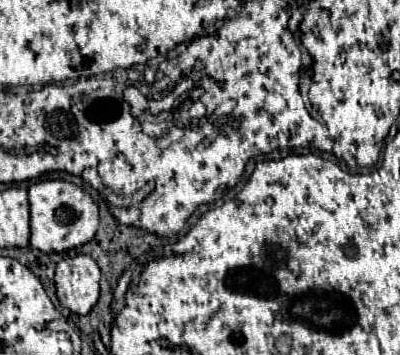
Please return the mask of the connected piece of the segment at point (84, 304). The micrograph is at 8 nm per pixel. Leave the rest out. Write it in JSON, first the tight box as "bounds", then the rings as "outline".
{"bounds":[56,255,100,315],"outline":[[[90,255],[64,257],[56,265],[56,295],[62,307],[86,315],[100,295],[100,269]]]}

